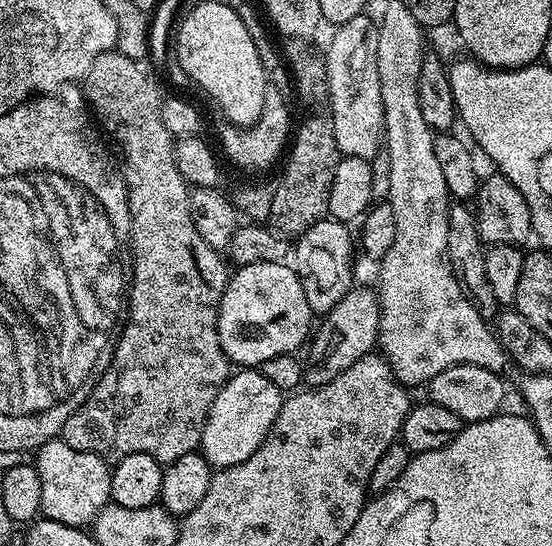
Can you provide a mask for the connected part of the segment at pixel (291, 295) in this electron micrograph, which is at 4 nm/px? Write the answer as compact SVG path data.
M256 262L244 264L237 269L238 273L229 277L222 301L218 307L218 333L220 346L224 354L234 366L260 366L268 362L268 358L276 358L280 354L294 354L298 347L305 345L312 336L312 313L308 299L304 296L304 286L297 272L289 263Z

